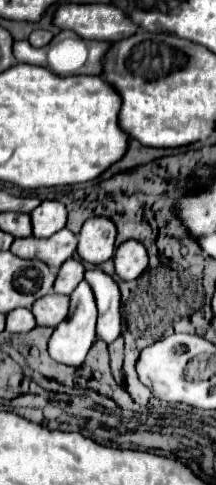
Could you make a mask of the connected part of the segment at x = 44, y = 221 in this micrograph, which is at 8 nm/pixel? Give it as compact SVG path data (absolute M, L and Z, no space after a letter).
M44 200L36 210L30 212L32 230L36 238L50 238L66 226L66 208L56 200Z

